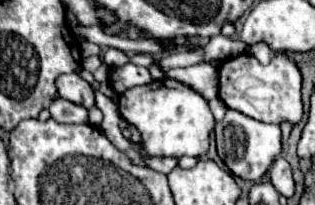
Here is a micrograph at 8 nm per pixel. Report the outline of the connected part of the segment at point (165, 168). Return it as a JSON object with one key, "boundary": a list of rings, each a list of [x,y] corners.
{"boundary":[[[145,159],[145,161],[153,171],[159,171],[165,175],[177,167],[177,159]]]}

